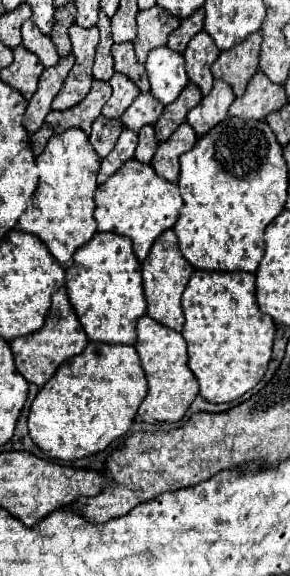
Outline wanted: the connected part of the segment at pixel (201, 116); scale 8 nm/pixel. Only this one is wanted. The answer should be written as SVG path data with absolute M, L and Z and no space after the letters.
M218 79L214 83L212 91L198 103L198 107L194 107L188 113L186 121L192 125L196 135L202 137L228 115L228 107L232 105L232 101L234 101L234 93L232 93L230 85L222 79Z

